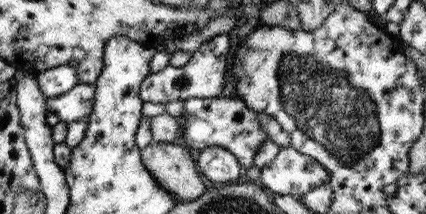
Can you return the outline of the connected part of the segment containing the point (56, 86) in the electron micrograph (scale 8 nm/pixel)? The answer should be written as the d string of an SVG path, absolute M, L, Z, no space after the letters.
M62 65L35 73L39 92L46 98L54 98L68 93L77 84L76 70Z

